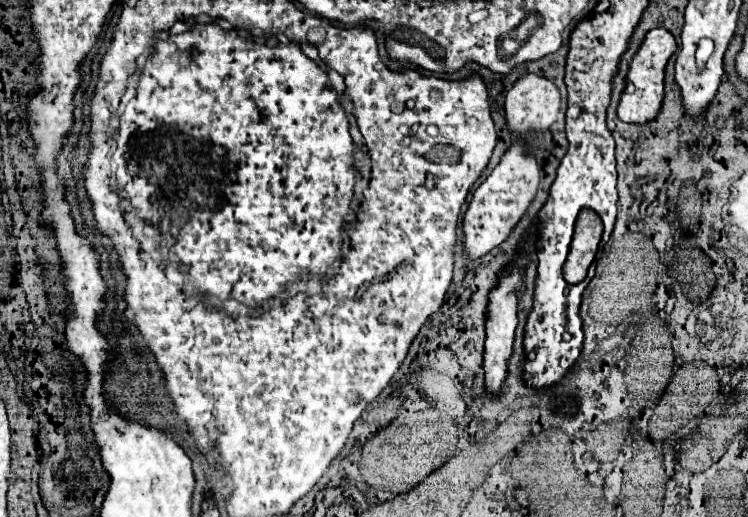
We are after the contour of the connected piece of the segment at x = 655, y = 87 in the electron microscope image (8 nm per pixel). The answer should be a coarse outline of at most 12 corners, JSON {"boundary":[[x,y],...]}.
{"boundary":[[664,28],[636,52],[618,118],[648,124],[664,100],[664,70],[678,44]]}

